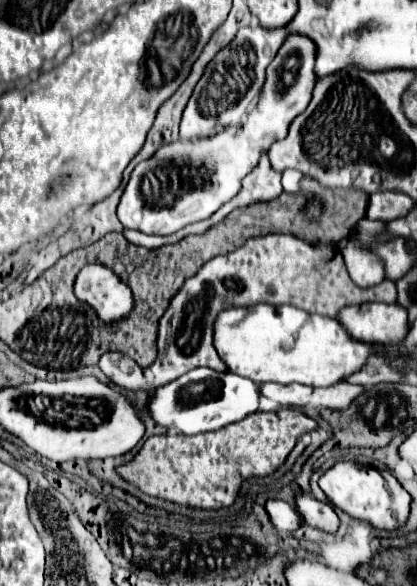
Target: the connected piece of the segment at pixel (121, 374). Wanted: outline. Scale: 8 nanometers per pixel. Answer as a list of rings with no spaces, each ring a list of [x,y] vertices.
[[[262,235],[252,237],[244,247],[228,253],[226,257],[214,257],[204,263],[198,273],[182,285],[172,299],[170,307],[160,319],[158,329],[158,357],[150,367],[154,383],[148,383],[142,368],[130,357],[116,351],[107,352],[100,359],[102,373],[128,391],[152,389],[170,379],[184,375],[194,367],[210,367],[214,371],[228,371],[214,347],[214,321],[226,307],[250,307],[254,303],[272,305],[294,305],[298,309],[336,317],[342,307],[360,305],[366,301],[396,301],[397,290],[394,282],[384,280],[379,285],[360,289],[348,277],[342,255],[330,245],[312,245],[292,235]]]

